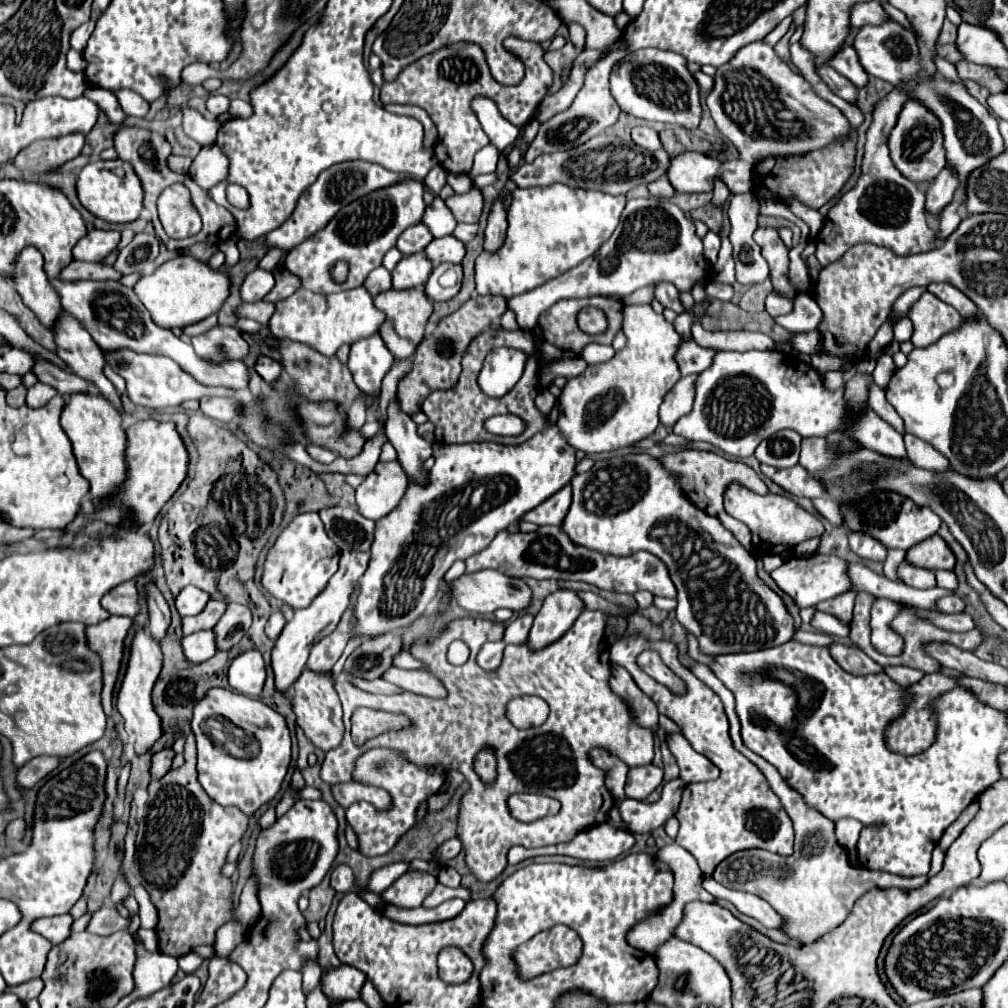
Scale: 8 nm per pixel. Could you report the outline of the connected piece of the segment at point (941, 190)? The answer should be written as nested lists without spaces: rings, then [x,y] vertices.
[[[945,166],[927,188],[927,204],[925,204],[927,212],[939,214],[951,202],[957,186],[959,186],[957,170],[951,170],[951,166]]]

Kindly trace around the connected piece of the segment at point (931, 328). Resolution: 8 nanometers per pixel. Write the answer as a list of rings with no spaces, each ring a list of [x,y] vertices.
[[[925,292],[909,310],[909,320],[913,322],[913,336],[911,342],[915,348],[927,348],[929,344],[937,342],[941,336],[959,330],[963,318],[955,308]]]

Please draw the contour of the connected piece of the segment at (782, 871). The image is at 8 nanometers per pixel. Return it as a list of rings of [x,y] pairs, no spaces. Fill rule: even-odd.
[[[693,664],[689,668],[703,684],[707,684],[711,690],[717,692],[717,696],[721,698],[725,713],[729,720],[729,734],[735,748],[739,748],[739,752],[749,758],[767,778],[771,790],[779,796],[783,808],[789,812],[793,826],[795,826],[795,852],[787,858],[771,854],[769,850],[741,850],[735,852],[731,858],[725,858],[713,878],[731,888],[731,890],[743,890],[743,892],[751,892],[751,894],[759,894],[761,898],[765,898],[773,910],[783,918],[783,924],[779,926],[779,930],[787,936],[791,936],[793,940],[797,940],[801,946],[813,944],[817,940],[821,940],[821,936],[829,934],[831,930],[835,930],[851,912],[855,900],[871,890],[871,888],[890,888],[897,887],[903,890],[910,890],[921,887],[928,880],[927,875],[920,875],[912,878],[901,877],[887,872],[874,871],[864,866],[854,868],[850,866],[848,861],[848,851],[841,848],[835,840],[835,824],[829,818],[823,818],[823,814],[819,814],[817,810],[811,810],[805,806],[803,796],[799,796],[795,790],[789,788],[789,784],[779,776],[779,772],[767,764],[761,756],[757,756],[755,752],[751,752],[749,748],[745,748],[741,738],[741,724],[735,712],[735,698],[731,692],[725,690],[725,686],[719,682],[719,678],[715,678],[715,674],[709,670],[709,666],[705,664]]]

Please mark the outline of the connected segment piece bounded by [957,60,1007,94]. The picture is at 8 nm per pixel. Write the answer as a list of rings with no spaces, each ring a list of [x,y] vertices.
[[[961,60],[957,64],[957,72],[961,78],[965,80],[977,80],[981,84],[985,84],[989,88],[989,92],[1005,92],[1007,90],[1007,84],[1001,82],[995,74],[993,74],[993,68],[985,68],[985,66],[979,66],[979,64],[969,64],[965,60]]]

